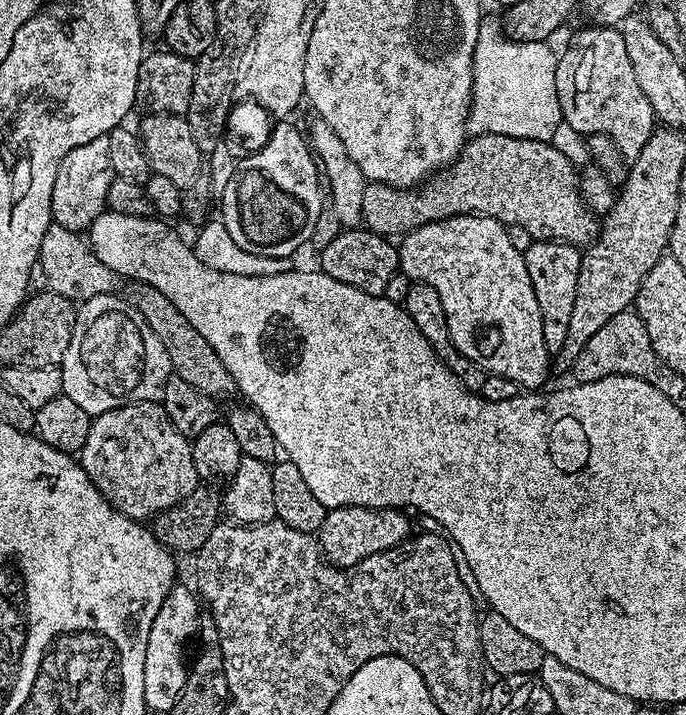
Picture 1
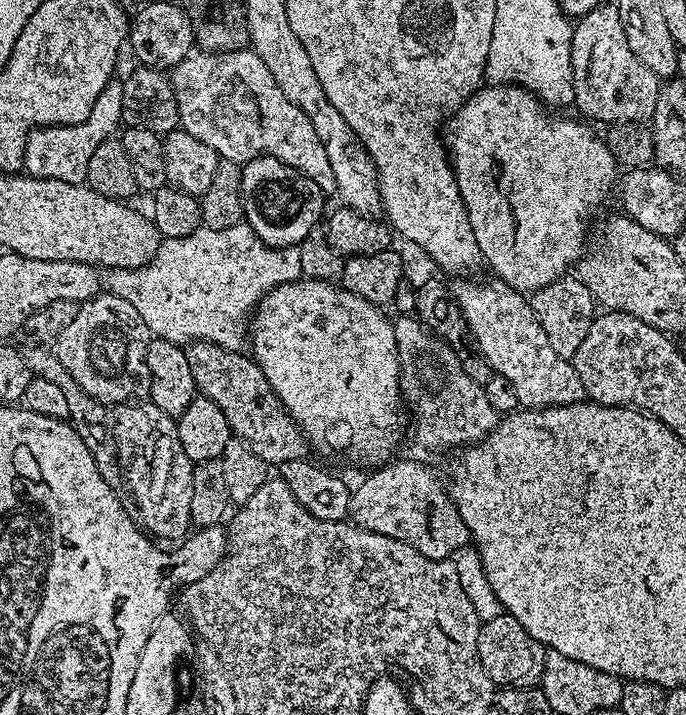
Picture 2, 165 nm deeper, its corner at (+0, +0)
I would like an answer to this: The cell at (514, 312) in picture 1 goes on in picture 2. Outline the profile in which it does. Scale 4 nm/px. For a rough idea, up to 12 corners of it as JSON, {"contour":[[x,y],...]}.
{"contour":[[508,284],[455,285],[474,347],[524,408],[584,387]]}

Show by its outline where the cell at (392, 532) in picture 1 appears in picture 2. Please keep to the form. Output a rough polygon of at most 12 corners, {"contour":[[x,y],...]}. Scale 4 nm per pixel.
{"contour":[[396,458],[369,472],[351,523],[431,560],[469,547],[449,489]]}

